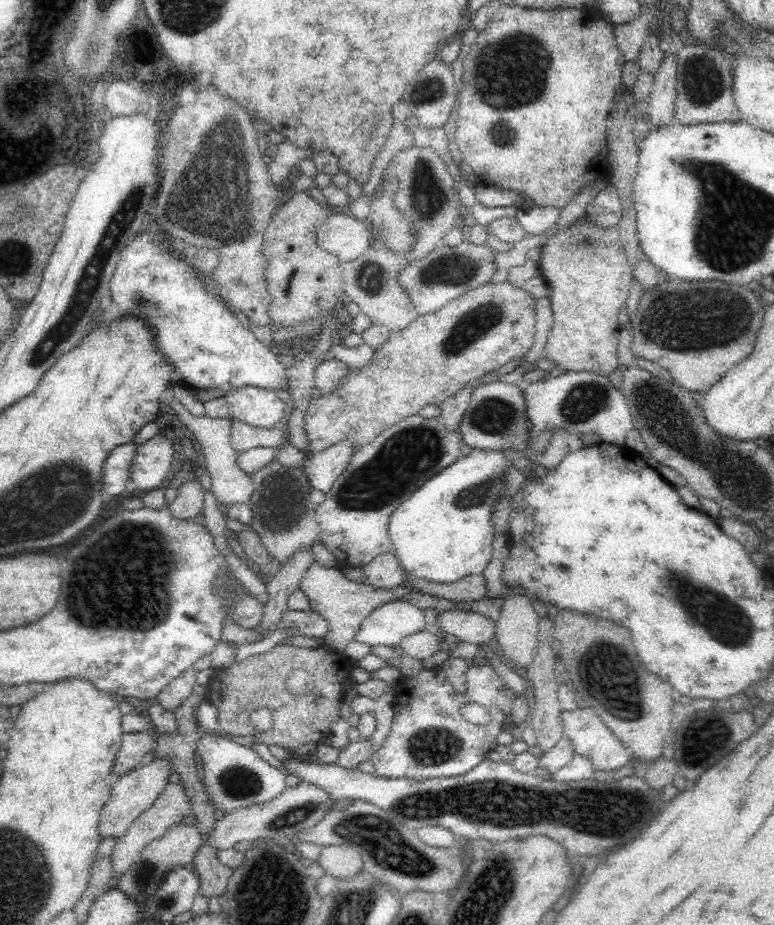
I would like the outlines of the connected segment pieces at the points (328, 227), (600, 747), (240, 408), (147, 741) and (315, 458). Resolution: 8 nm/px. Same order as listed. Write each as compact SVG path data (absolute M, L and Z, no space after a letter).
M335 210L316 226L316 245L334 255L340 262L356 260L371 246L370 229L365 221L352 218L344 210Z
M580 704L579 708L572 711L561 712L560 718L563 724L563 736L570 739L574 754L584 755L594 765L596 771L617 770L630 762L632 756L626 746L606 727L592 707Z
M247 386L229 391L224 397L234 422L270 429L283 421L286 402L278 398L276 391Z
M148 732L122 735L122 744L114 764L114 775L126 775L148 764L155 742Z
M350 441L333 444L322 452L312 453L303 460L304 475L308 477L310 487L324 493L330 492L332 485L345 471L352 456Z

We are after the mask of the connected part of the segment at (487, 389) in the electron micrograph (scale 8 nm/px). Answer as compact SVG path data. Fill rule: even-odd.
M496 381L492 384L482 384L471 392L469 406L457 431L467 449L510 450L517 454L532 450L526 405L520 390L521 384L510 385Z

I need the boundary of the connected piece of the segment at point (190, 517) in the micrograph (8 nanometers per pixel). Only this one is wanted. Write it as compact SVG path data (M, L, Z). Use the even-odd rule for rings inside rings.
M198 473L192 480L186 481L178 488L177 496L173 503L167 503L170 515L178 521L194 521L203 511L204 493L198 483Z

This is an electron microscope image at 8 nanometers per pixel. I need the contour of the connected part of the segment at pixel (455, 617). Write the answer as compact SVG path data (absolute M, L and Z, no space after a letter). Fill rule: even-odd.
M443 611L436 614L436 625L438 625L438 634L444 636L451 634L454 638L458 638L461 642L475 644L484 649L487 641L495 636L496 627L490 619L472 611Z

